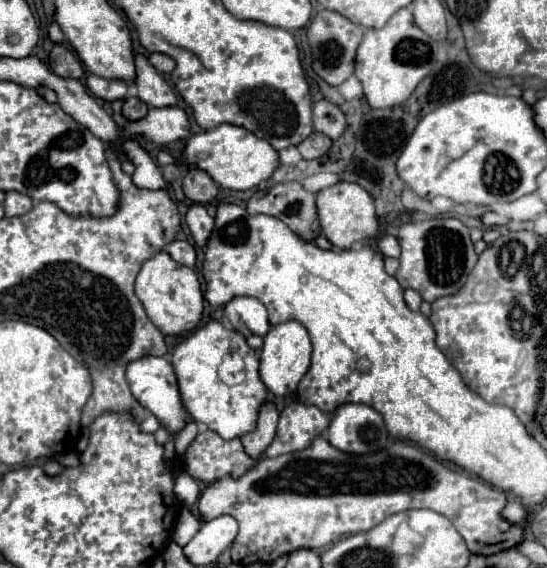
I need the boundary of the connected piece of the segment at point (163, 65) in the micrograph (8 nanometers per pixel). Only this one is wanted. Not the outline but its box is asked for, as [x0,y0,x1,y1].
[149,53,175,75]

